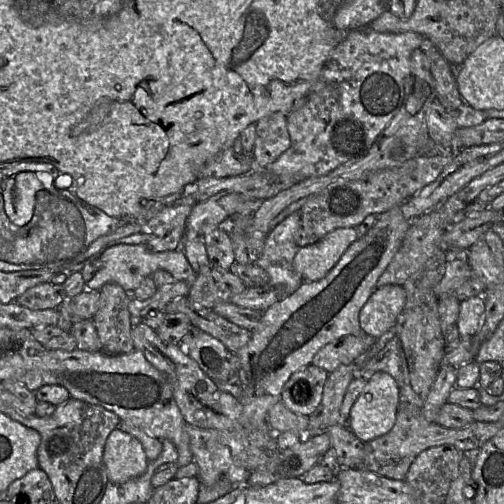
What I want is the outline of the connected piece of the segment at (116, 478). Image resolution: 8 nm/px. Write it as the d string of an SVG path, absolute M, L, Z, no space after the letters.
M119 428L107 438L103 460L109 481L117 484L143 475L149 463L140 441Z

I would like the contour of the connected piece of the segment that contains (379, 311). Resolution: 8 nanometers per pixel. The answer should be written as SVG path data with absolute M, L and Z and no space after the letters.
M389 284L377 288L359 313L362 331L375 339L381 337L395 323L406 302L402 285Z

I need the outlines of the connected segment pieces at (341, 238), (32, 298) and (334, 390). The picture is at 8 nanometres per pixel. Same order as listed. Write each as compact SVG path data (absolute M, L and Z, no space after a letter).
M337 228L316 243L299 248L293 269L304 282L321 280L356 240L355 228Z
M43 283L26 290L14 302L30 310L57 309L67 299L62 285Z
M355 363L340 365L330 372L323 389L321 402L315 411L308 416L309 434L324 433L332 425L343 425L346 422L340 408L349 383L357 376Z

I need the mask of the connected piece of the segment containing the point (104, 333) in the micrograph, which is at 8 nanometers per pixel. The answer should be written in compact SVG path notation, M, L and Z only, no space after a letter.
M106 283L100 289L99 308L93 322L100 341L100 351L110 355L135 350L128 303L131 296L120 285Z

